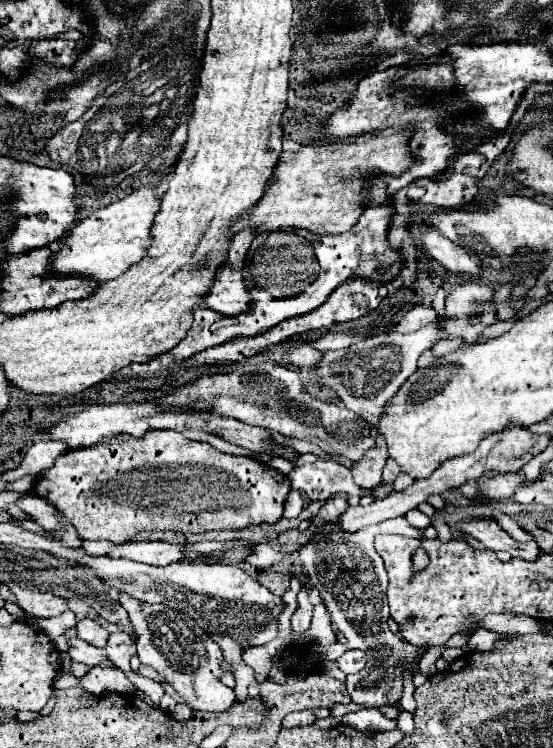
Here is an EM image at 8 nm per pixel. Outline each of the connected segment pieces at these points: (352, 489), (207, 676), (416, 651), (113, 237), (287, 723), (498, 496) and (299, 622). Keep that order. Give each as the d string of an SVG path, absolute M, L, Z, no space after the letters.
M316 460L314 464L298 466L288 474L288 478L292 488L306 494L310 500L326 500L340 492L350 496L366 496L370 492L352 480L352 472L348 468L332 460Z
M120 594L120 604L128 612L130 622L136 632L136 646L142 664L158 670L168 684L186 700L194 710L224 712L235 702L232 688L224 686L218 676L222 676L220 662L224 660L220 646L200 630L200 626L188 618L188 614L176 612L166 604L144 604L128 594Z
M404 516L393 518L376 524L366 526L354 534L346 534L338 528L332 528L330 532L316 534L310 544L302 546L298 550L298 558L302 558L304 568L308 572L308 582L312 588L316 588L332 616L332 624L346 636L348 648L358 648L368 654L366 666L358 672L346 678L348 694L352 696L352 702L364 704L370 708L380 708L384 704L396 706L402 698L402 680L404 672L408 670L414 686L426 682L426 676L420 674L418 662L422 656L422 650L404 642L400 636L392 634L388 628L388 602L386 602L386 586L388 576L382 564L382 558L374 550L374 538L378 532L386 532L393 529L393 534L408 536L418 540L434 539L437 532L433 526L420 531L408 523Z
M142 186L110 206L90 212L88 218L80 220L64 242L56 244L48 272L58 276L84 276L96 282L106 282L118 278L134 262L140 262L146 248L152 242L150 226L154 214L158 212L160 198L156 196L156 186Z
M326 708L294 712L294 714L288 714L288 716L282 720L282 726L284 726L284 728L292 728L292 726L306 726L306 724L314 724L318 718L324 718L324 716L328 716L328 714L330 714L330 712L328 712Z
M490 472L482 474L482 478L478 480L478 488L486 502L502 502L510 500L518 484L522 484L524 480L526 480L524 472L506 472L506 474Z
M302 586L298 594L298 610L292 616L292 630L296 634L304 634L310 628L310 618L312 618L312 604L308 600L308 590Z

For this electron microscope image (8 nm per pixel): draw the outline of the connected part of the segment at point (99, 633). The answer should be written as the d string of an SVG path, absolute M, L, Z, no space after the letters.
M80 620L76 624L76 630L78 630L78 636L82 640L88 640L92 646L104 646L106 640L108 640L109 632L106 632L98 622L94 620Z

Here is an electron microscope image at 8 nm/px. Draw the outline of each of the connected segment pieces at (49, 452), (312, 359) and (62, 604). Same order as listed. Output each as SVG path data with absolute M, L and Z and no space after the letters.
M38 442L30 447L19 467L5 472L2 476L7 481L13 481L25 475L40 478L54 464L54 460L66 452L62 442Z
M302 344L302 346L288 352L288 360L294 366L306 366L306 368L314 368L316 364L320 364L322 356L324 356L324 352L312 348L310 344Z
M14 583L6 584L9 589L18 596L18 606L26 612L26 616L34 618L52 618L60 616L68 610L68 604L64 598L58 598L50 592L32 592L32 590L22 589L21 586Z

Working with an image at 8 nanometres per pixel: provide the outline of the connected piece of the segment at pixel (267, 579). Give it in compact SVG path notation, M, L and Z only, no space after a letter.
M256 572L256 582L262 586L268 586L268 590L274 596L282 596L286 590L290 590L290 574L282 572Z

